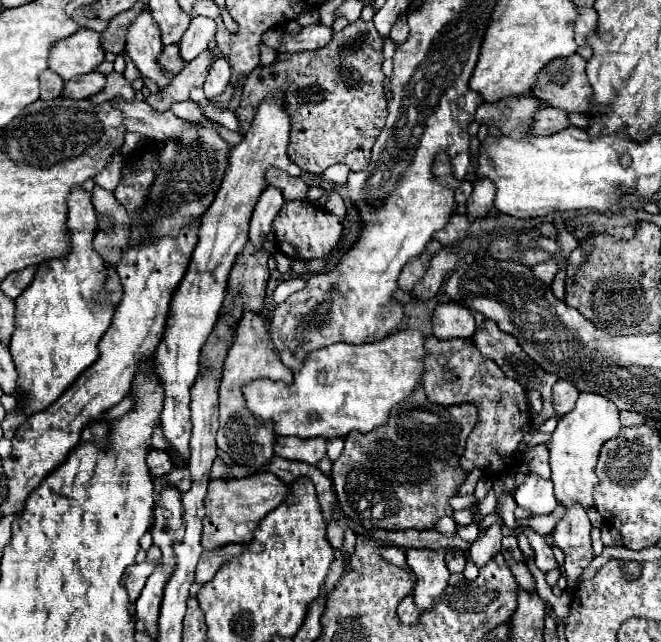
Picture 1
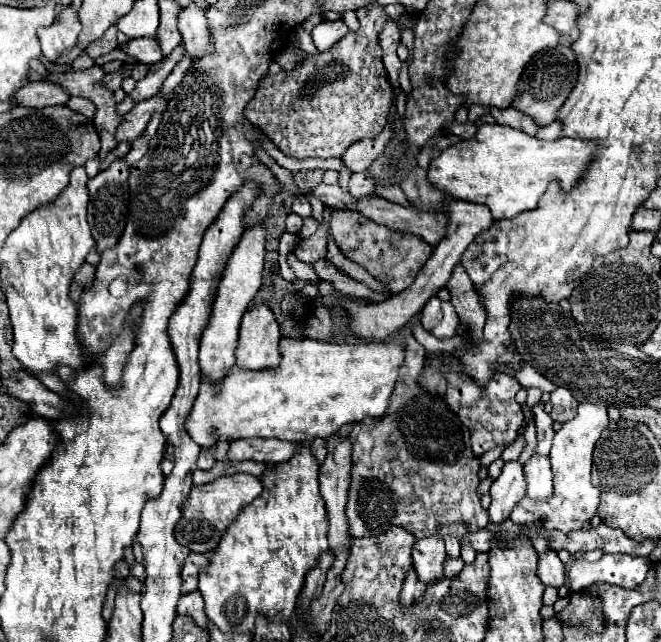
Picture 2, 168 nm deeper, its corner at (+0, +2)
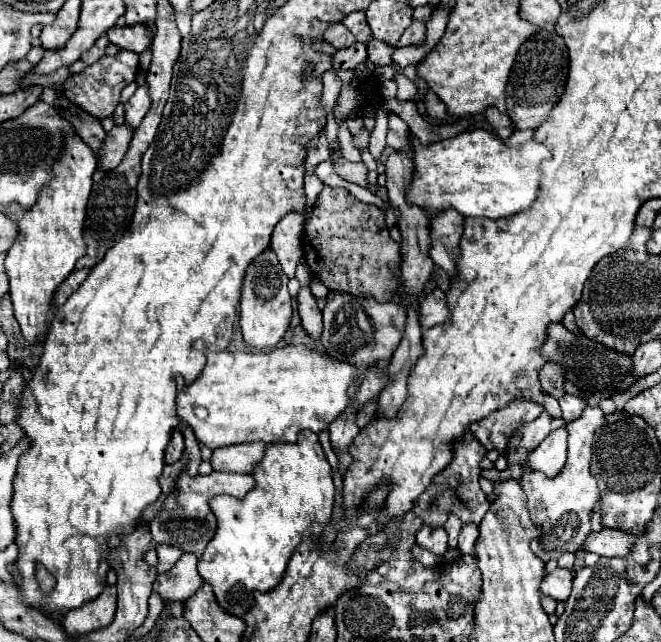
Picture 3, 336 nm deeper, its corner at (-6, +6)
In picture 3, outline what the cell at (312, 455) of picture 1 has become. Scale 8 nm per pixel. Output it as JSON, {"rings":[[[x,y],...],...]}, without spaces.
{"rings":[[[251,442],[251,444],[235,444],[235,446],[223,446],[213,450],[211,466],[215,472],[245,472],[249,474],[253,466],[263,456],[263,442]]]}

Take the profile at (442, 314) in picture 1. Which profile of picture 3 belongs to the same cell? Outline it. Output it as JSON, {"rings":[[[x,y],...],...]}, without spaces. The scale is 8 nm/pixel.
{"rings":[[[433,288],[431,294],[425,296],[419,310],[419,322],[423,328],[431,328],[437,324],[443,324],[449,320],[449,310],[445,302],[445,292],[439,288]]]}

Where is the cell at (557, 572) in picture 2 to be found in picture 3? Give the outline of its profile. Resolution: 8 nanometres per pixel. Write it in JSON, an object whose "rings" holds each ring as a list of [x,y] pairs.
{"rings":[[[557,568],[555,572],[547,574],[541,582],[541,592],[557,602],[567,602],[569,594],[571,594],[571,582],[573,582],[573,574],[571,570],[563,570]]]}

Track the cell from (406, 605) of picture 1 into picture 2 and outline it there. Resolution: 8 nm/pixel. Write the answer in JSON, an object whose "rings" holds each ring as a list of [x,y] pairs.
{"rings":[[[411,570],[407,574],[407,578],[403,582],[403,590],[401,590],[401,604],[403,604],[403,608],[409,610],[421,598],[423,592],[425,592],[425,586],[415,578],[415,572]]]}

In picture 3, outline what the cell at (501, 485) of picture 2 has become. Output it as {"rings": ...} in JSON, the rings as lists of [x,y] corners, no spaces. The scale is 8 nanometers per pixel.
{"rings":[[[543,412],[541,416],[537,416],[535,420],[531,422],[525,422],[519,426],[521,430],[521,448],[513,454],[509,454],[509,464],[521,464],[523,468],[527,468],[523,464],[523,458],[527,458],[527,454],[553,430],[553,428],[561,428],[566,426],[566,422],[563,418],[553,418],[551,414]]]}

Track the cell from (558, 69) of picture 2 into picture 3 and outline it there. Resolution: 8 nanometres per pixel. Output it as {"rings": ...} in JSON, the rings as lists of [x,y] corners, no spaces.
{"rings":[[[539,30],[529,40],[525,40],[517,52],[515,64],[509,74],[509,82],[505,88],[505,104],[507,114],[515,126],[515,130],[527,130],[539,126],[551,112],[551,108],[559,102],[561,92],[567,82],[569,56],[567,46],[559,34]]]}

